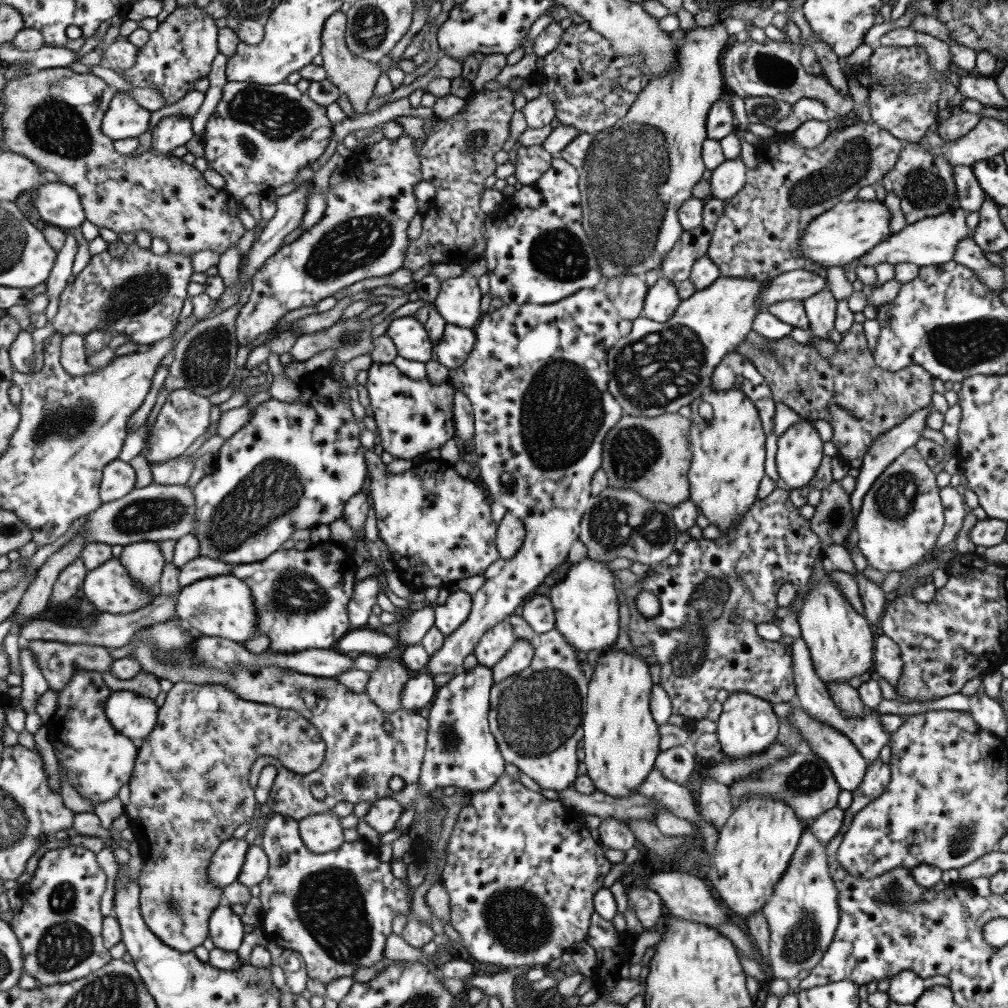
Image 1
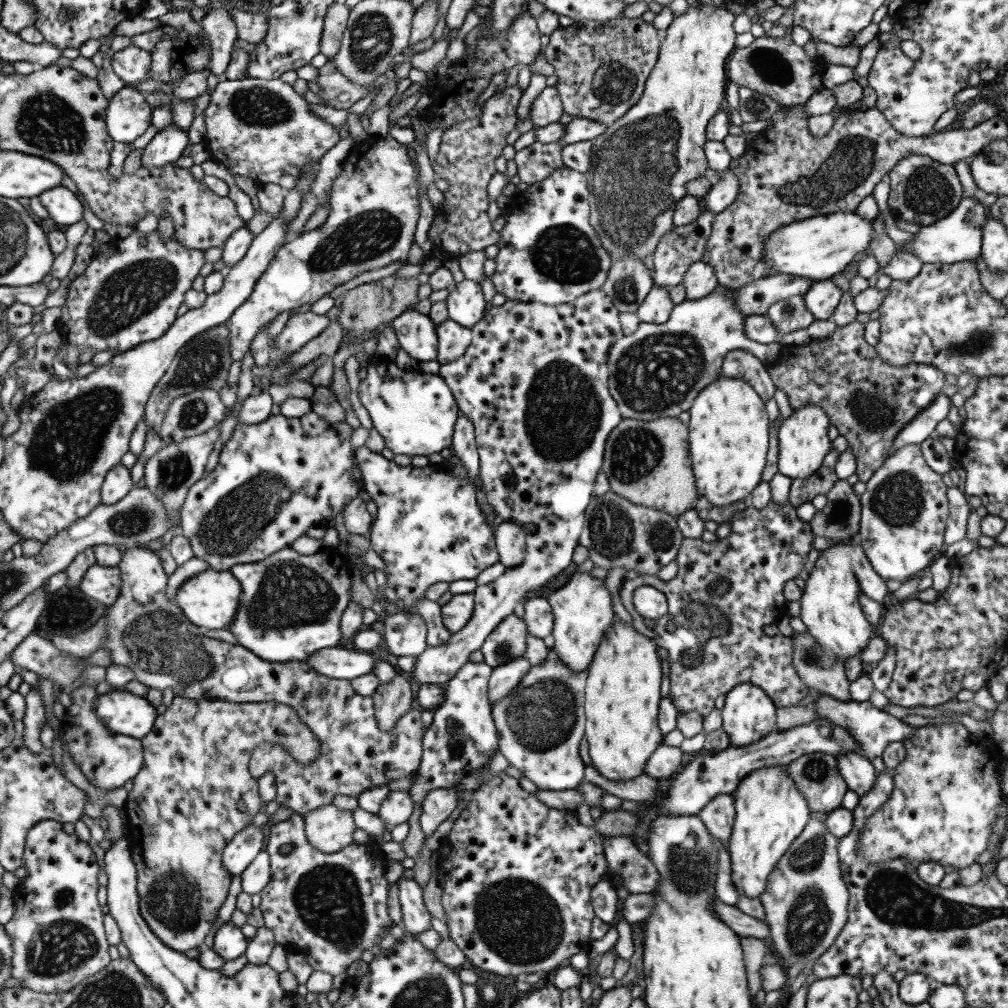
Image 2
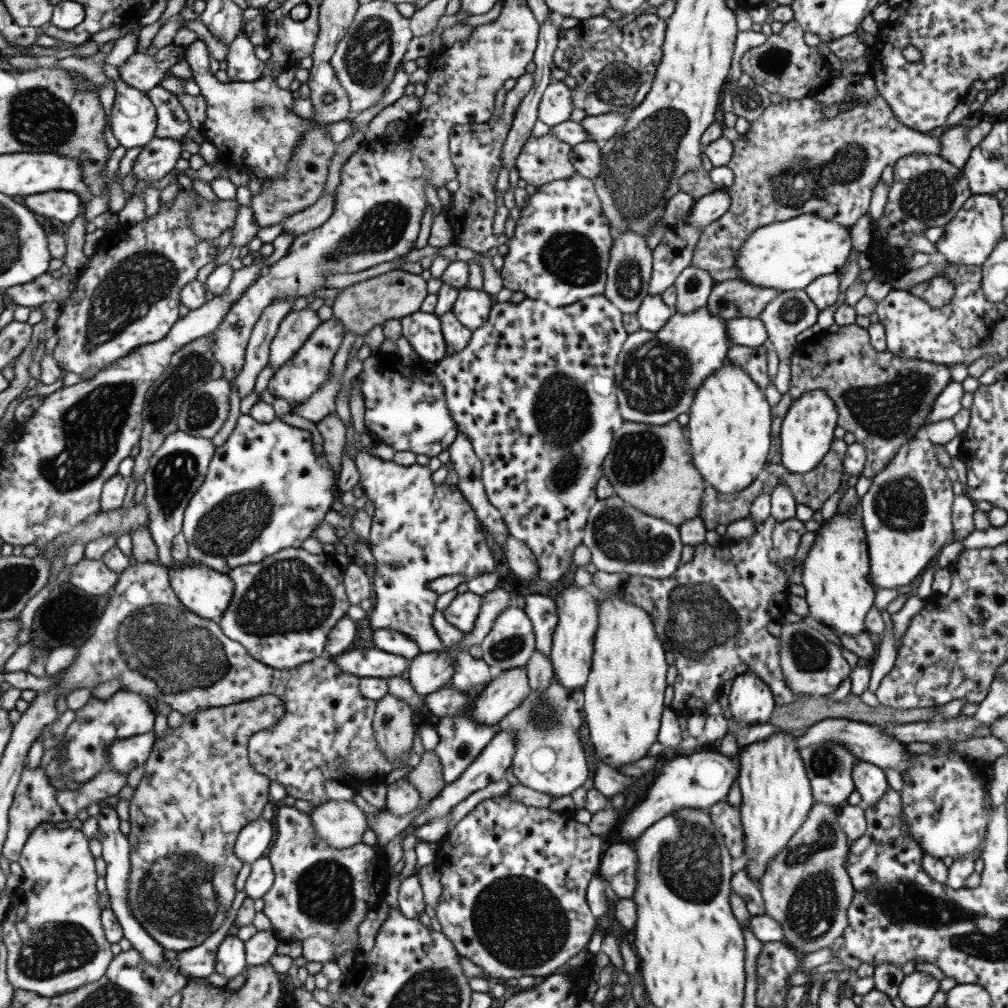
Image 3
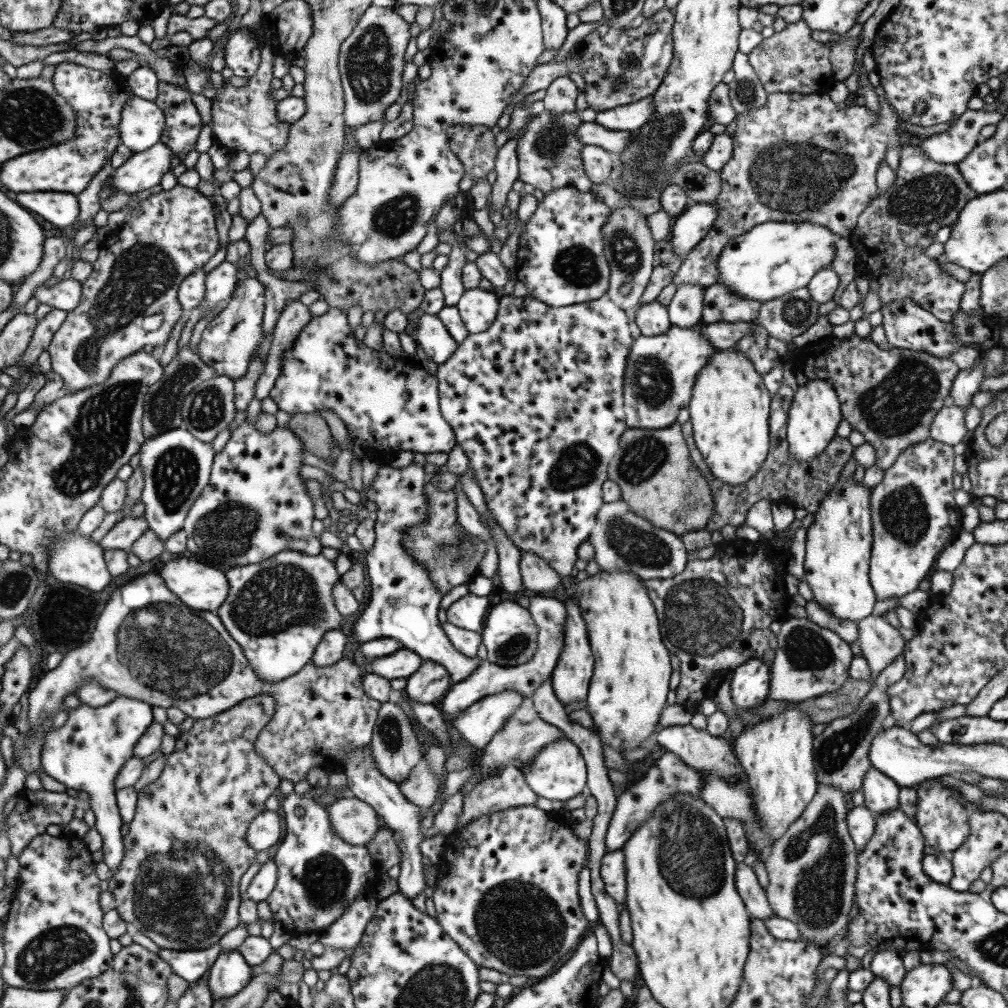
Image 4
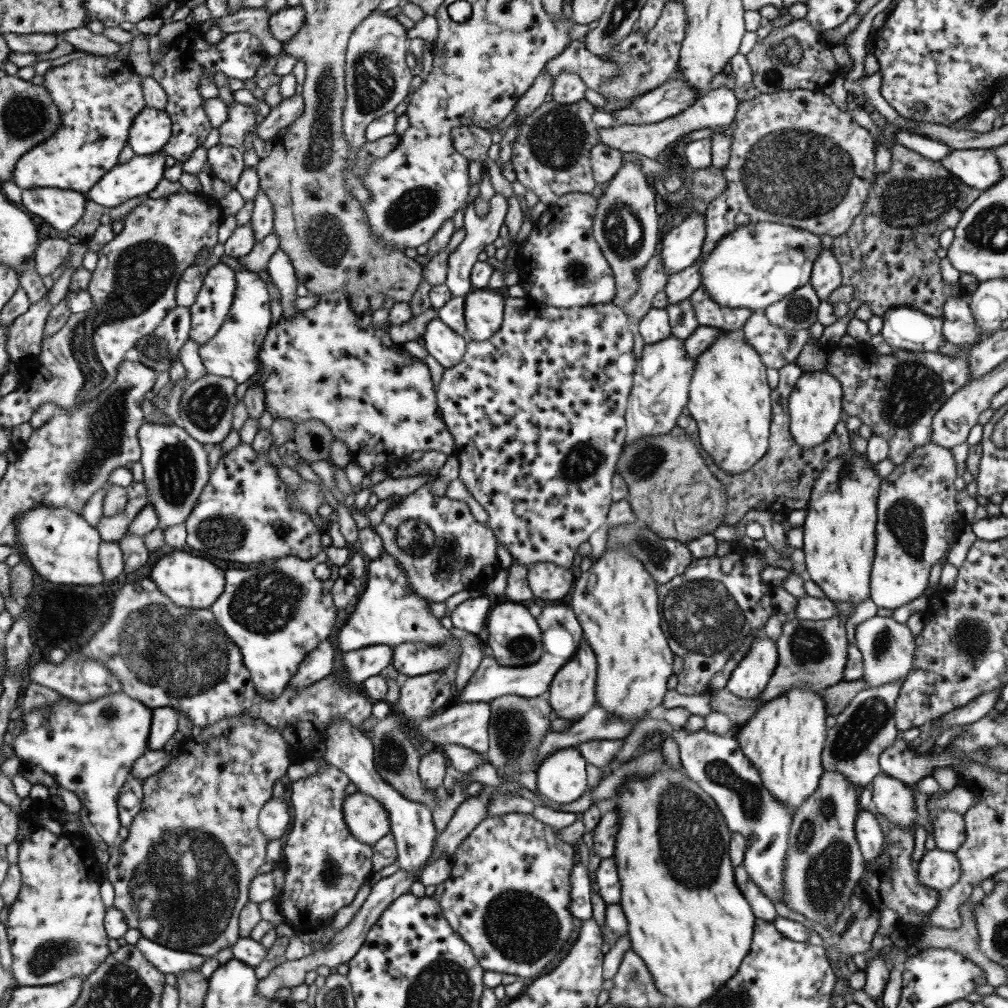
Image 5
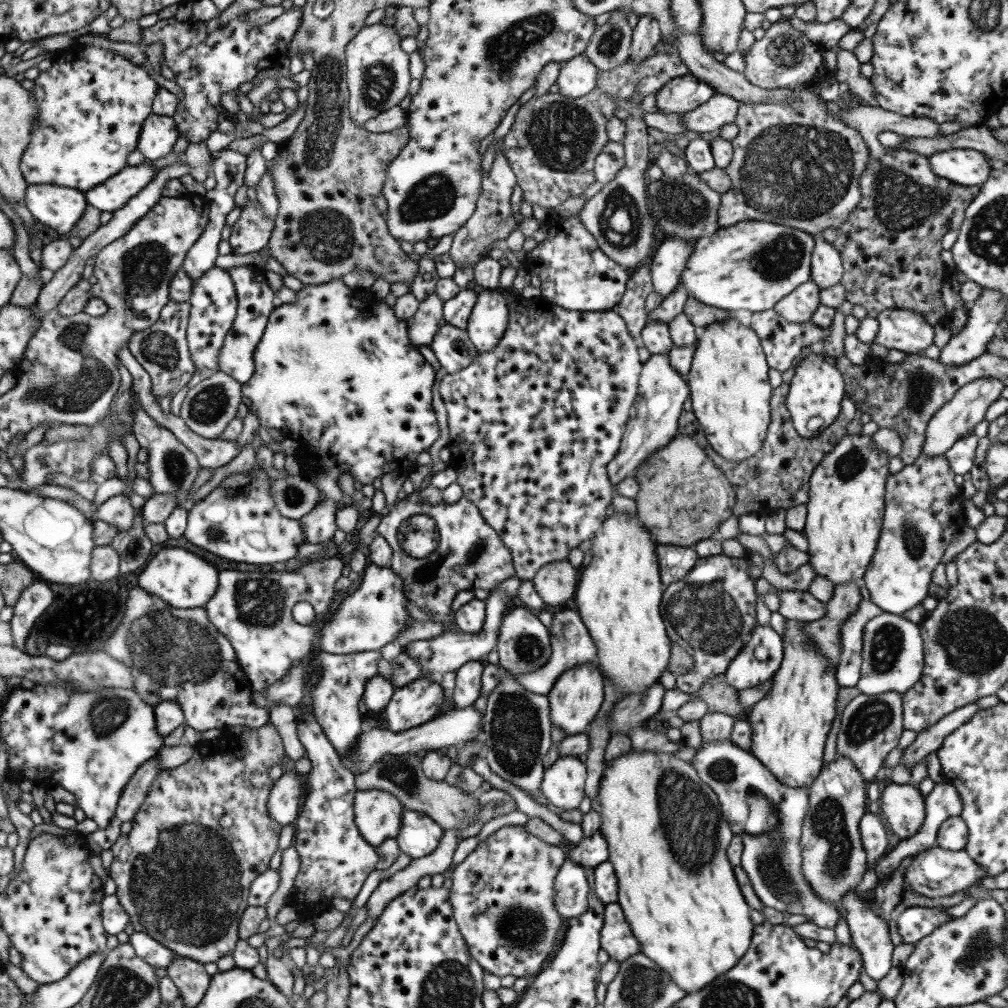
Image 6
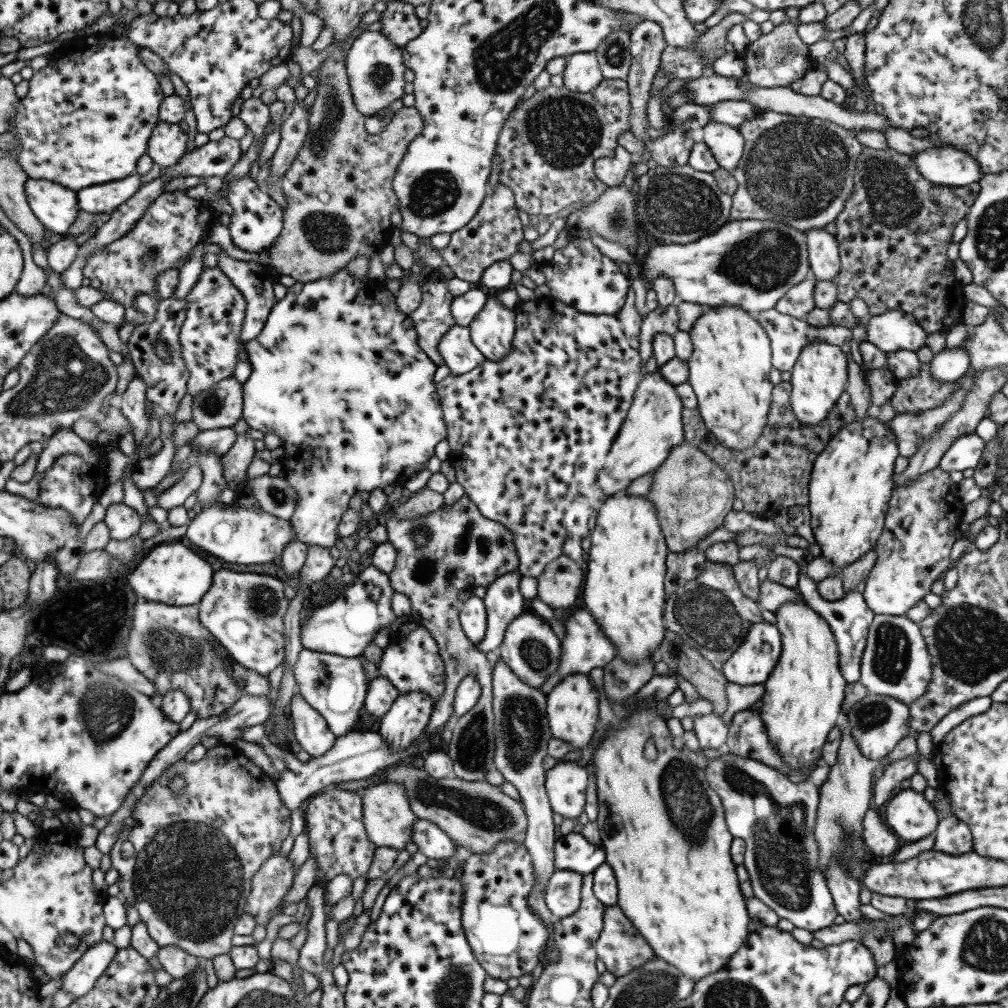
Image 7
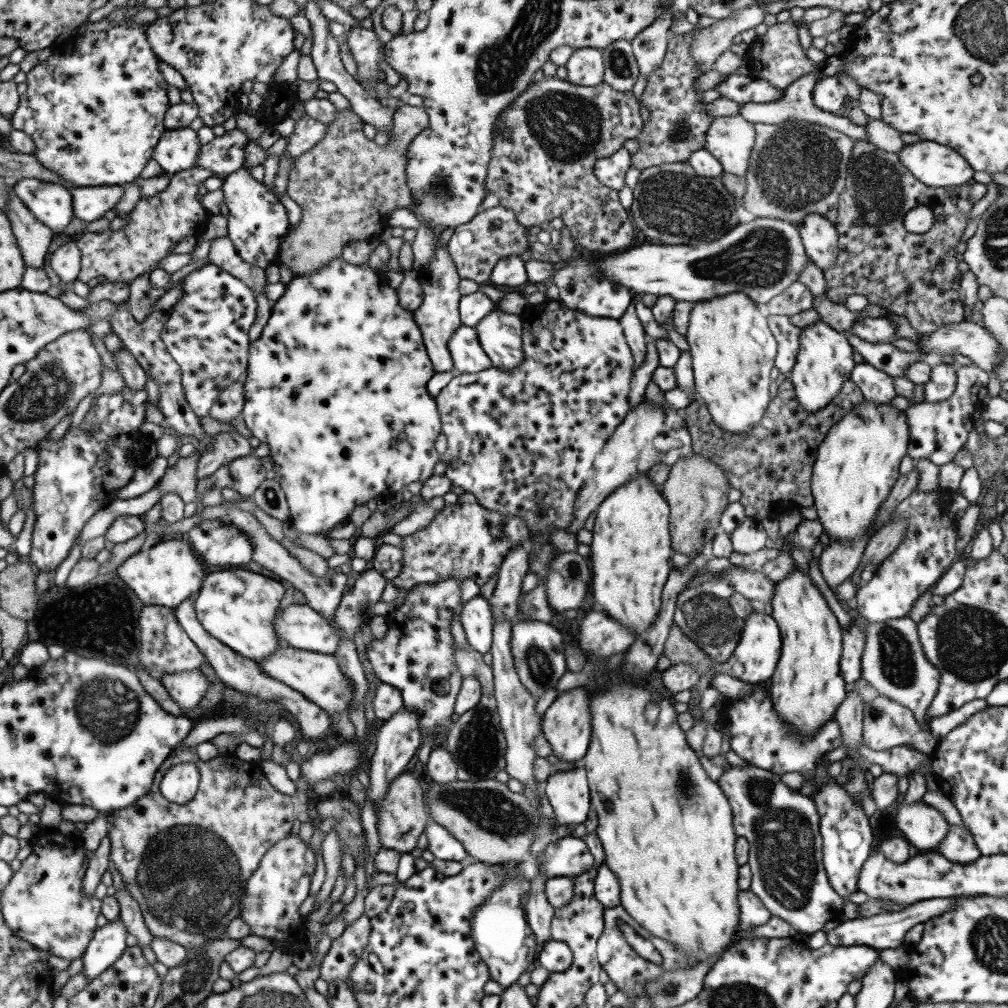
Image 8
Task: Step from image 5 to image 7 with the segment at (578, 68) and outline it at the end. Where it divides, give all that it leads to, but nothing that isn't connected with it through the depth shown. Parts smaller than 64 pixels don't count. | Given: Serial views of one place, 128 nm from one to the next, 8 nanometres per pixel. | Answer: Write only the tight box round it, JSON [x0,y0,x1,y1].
[657,13,748,80]

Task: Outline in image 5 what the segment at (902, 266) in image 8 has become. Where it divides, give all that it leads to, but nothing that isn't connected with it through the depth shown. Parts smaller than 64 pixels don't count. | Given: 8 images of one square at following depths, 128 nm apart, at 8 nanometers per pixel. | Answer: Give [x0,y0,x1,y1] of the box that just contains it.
[831,144,980,318]

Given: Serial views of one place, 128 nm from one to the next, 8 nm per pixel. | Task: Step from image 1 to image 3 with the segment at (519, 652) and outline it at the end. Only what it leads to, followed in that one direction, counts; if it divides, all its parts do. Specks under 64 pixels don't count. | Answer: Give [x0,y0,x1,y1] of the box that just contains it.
[471,667,528,733]

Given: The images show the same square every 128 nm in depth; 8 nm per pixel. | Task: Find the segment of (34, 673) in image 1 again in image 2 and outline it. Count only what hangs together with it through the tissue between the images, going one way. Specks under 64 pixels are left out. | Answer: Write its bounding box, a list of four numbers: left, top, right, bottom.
[21,682,46,753]

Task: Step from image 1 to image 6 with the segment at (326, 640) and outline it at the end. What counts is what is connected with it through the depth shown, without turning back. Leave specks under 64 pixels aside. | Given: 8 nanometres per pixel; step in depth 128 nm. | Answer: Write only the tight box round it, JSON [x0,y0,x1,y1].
[202,555,345,763]

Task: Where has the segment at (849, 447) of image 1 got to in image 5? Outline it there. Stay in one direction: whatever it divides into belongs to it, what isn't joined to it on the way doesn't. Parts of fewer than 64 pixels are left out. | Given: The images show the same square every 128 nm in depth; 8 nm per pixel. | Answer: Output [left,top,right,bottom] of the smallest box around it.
[823,342,969,465]

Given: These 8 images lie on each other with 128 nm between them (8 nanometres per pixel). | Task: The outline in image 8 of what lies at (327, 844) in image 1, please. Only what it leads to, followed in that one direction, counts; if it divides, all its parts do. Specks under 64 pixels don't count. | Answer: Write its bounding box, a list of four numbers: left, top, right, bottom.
[375,773,427,853]

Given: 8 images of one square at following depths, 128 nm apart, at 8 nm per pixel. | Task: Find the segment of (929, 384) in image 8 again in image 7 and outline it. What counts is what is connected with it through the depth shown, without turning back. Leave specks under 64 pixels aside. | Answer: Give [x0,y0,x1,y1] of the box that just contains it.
[928,342,970,382]

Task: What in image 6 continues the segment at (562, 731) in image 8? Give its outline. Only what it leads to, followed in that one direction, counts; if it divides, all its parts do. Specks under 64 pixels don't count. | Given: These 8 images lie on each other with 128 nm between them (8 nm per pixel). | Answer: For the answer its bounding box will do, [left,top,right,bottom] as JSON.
[546,664,603,736]

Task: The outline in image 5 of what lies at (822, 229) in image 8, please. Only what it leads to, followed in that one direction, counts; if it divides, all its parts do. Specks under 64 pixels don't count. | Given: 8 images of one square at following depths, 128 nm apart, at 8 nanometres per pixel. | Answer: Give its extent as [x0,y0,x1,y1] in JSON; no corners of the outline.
[809,250,841,301]

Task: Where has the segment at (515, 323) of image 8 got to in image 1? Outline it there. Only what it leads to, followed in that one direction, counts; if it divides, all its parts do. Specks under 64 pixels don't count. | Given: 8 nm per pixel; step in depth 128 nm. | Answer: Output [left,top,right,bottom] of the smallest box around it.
[432,274,481,329]

